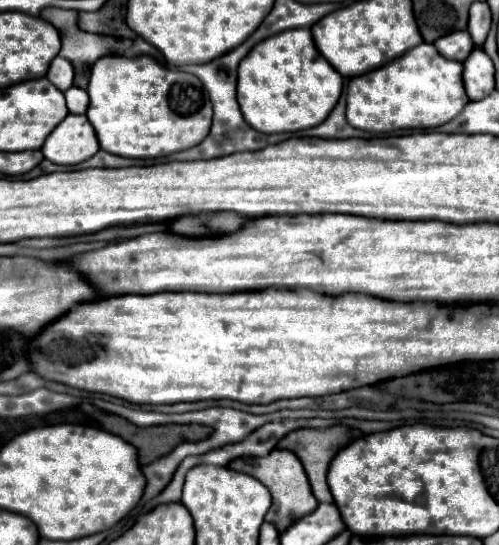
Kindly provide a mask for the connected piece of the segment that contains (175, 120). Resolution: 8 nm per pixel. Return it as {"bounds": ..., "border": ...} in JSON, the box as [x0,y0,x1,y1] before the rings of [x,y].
{"bounds":[85,55,213,159],"border":[[[107,55],[97,59],[91,69],[87,93],[91,97],[91,103],[85,115],[95,127],[101,149],[111,151],[113,155],[133,157],[133,159],[167,157],[171,153],[199,145],[209,135],[211,129],[211,115],[213,115],[211,101],[201,81],[195,75],[161,65],[149,55],[141,55],[133,59]]]}

